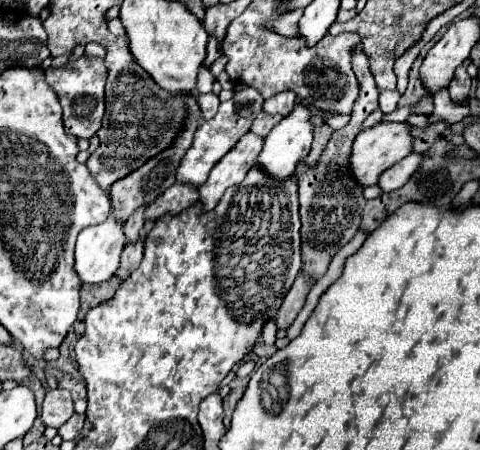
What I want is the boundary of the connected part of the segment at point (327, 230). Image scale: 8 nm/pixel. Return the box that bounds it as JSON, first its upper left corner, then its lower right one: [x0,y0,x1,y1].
[297,44,379,278]

